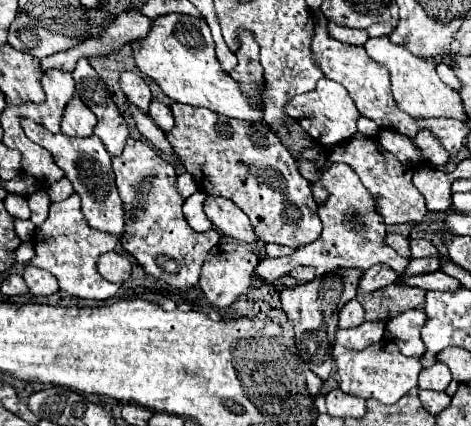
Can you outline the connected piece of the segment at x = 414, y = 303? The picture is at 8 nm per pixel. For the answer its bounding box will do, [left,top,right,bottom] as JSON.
[359,283,425,323]

